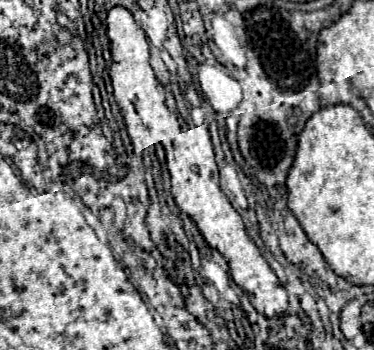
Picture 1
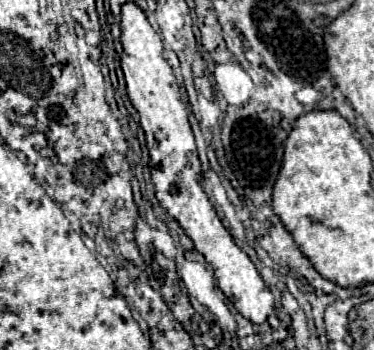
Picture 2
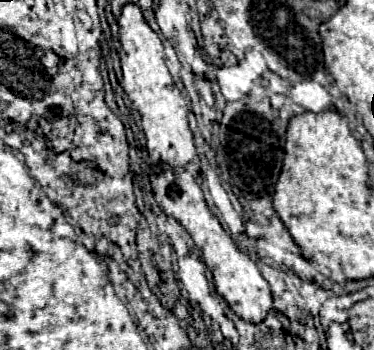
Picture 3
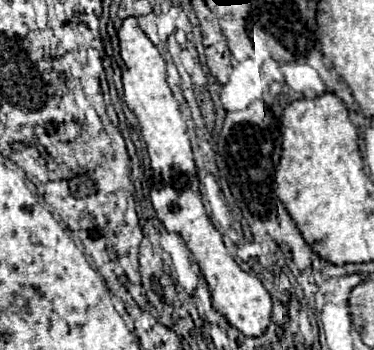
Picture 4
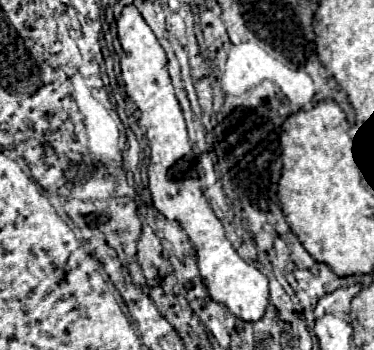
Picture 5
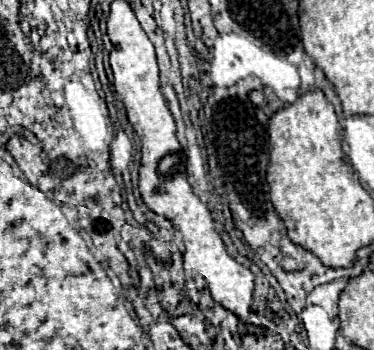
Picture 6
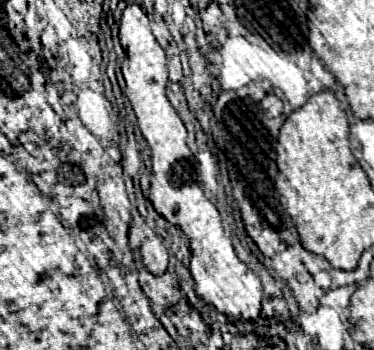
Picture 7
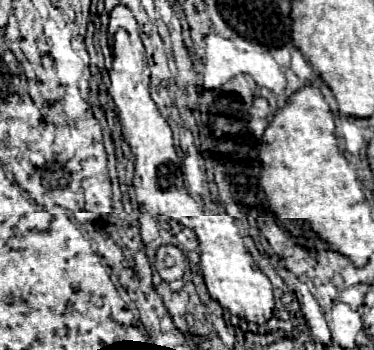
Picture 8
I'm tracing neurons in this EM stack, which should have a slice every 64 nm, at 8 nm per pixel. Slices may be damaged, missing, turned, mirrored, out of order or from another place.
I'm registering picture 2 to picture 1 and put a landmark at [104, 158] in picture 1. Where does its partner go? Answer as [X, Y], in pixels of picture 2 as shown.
[118, 153]

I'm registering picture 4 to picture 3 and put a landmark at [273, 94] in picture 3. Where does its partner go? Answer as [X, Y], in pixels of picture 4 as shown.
[272, 80]

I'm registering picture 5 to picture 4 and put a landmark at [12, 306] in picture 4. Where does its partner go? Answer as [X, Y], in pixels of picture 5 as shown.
[11, 292]

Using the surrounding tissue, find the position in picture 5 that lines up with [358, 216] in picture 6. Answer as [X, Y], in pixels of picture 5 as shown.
[369, 221]

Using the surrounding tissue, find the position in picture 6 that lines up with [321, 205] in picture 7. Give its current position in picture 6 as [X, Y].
[310, 200]

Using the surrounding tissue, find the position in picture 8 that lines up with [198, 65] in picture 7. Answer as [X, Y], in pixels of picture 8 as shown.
[184, 65]

